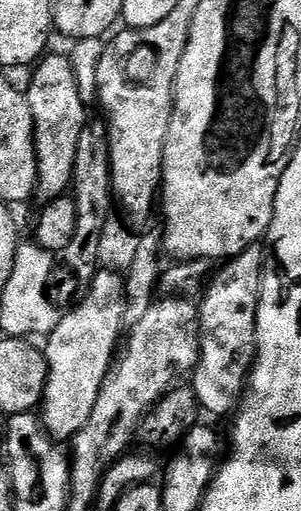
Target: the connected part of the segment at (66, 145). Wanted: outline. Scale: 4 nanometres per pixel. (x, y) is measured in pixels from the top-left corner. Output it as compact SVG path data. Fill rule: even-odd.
M47 54L33 68L33 71L34 80L31 81L30 88L25 88L24 94L34 118L34 148L36 149L36 165L38 166L36 195L37 198L42 198L42 201L49 201L63 198L71 190L74 170L76 169L76 149L80 145L80 133L84 133L88 122L88 116L86 116L88 104L80 97L80 89L74 76L74 67L65 54Z

